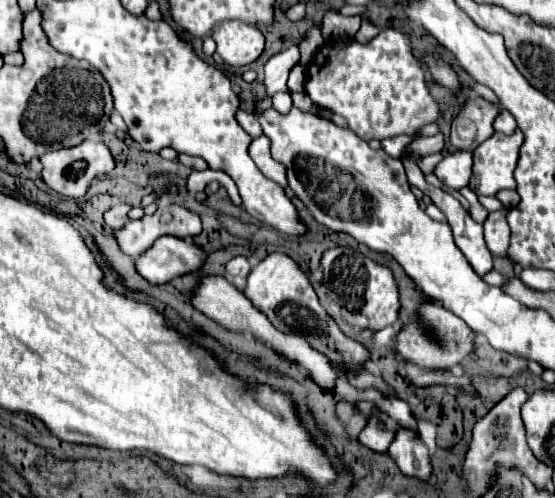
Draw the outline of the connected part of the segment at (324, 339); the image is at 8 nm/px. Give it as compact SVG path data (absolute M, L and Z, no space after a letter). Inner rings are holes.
M270 254L262 262L258 262L252 272L248 274L248 282L244 288L244 296L258 308L262 310L268 320L274 324L274 328L282 332L302 332L306 334L308 342L322 354L326 354L336 366L346 366L346 368L356 368L358 364L366 362L370 358L368 350L356 342L346 338L336 322L324 312L324 308L318 302L318 296L308 282L306 274L298 268L294 260L290 260L284 254Z

